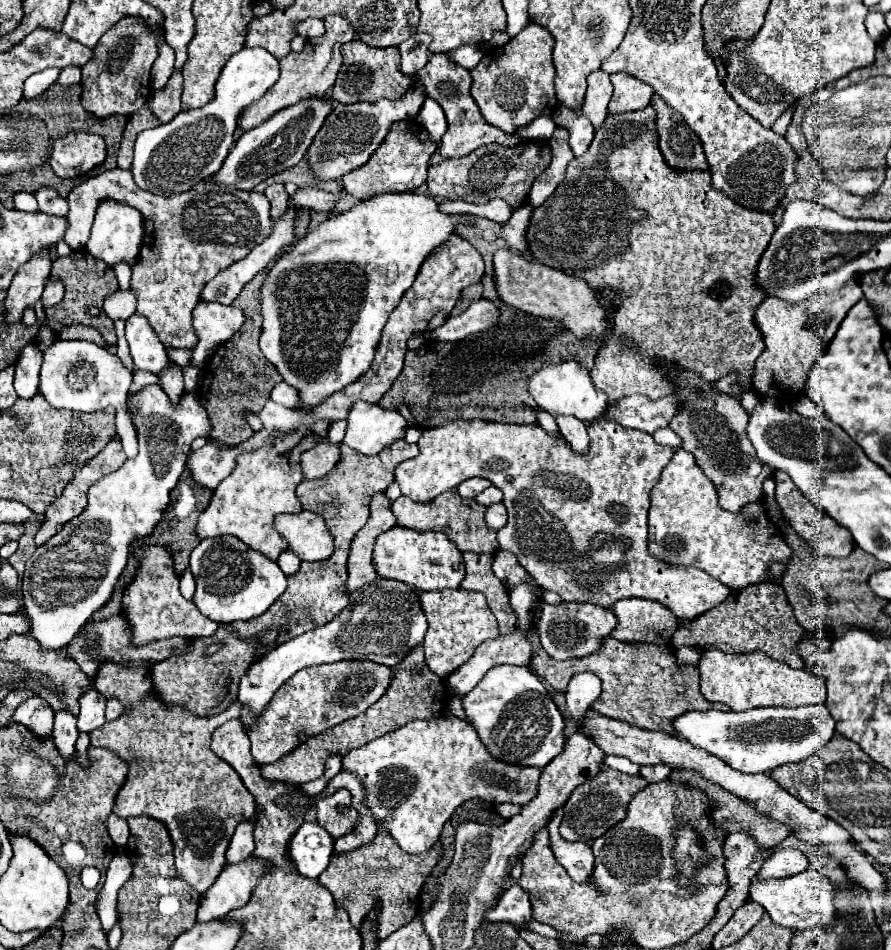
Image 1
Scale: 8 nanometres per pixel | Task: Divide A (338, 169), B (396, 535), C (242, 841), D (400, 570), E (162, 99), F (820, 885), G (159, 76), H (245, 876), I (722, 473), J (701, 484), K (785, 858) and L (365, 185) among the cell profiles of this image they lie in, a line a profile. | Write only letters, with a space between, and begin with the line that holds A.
A
B D
C
E
F
G
H
I
J
K
L

